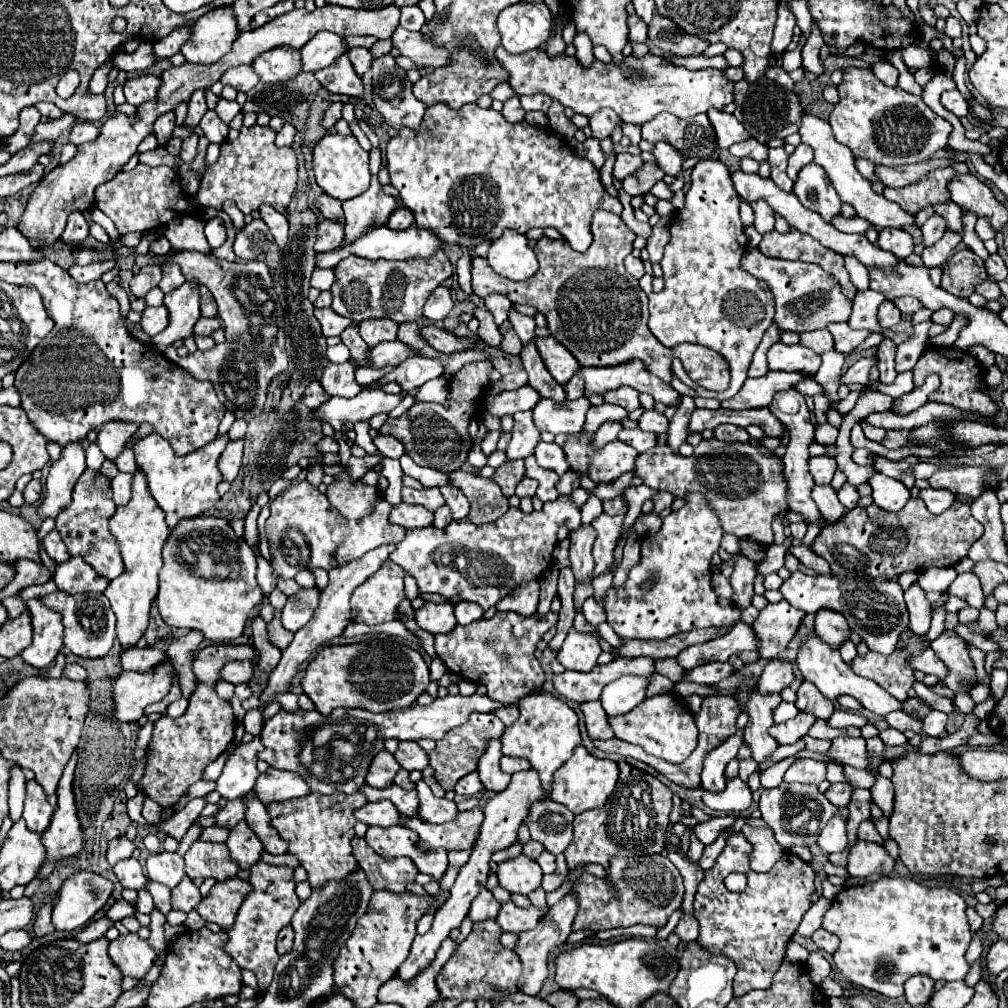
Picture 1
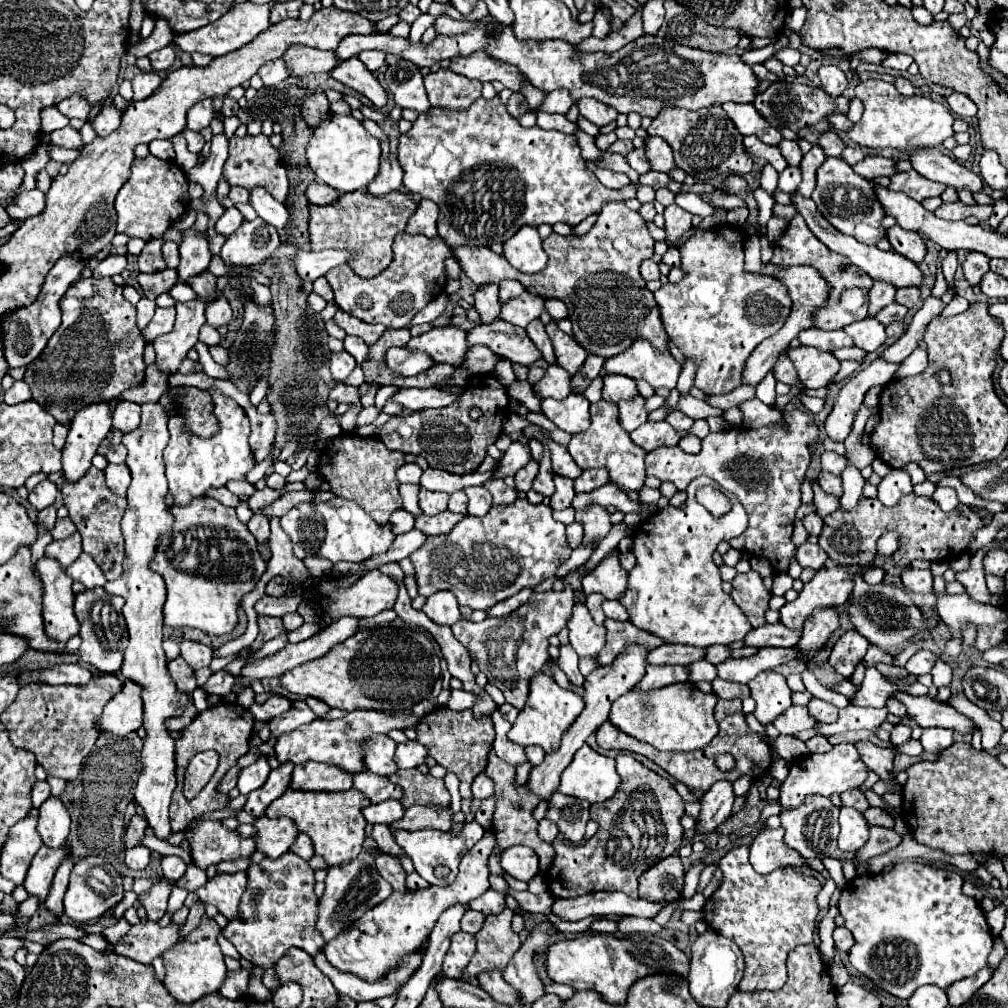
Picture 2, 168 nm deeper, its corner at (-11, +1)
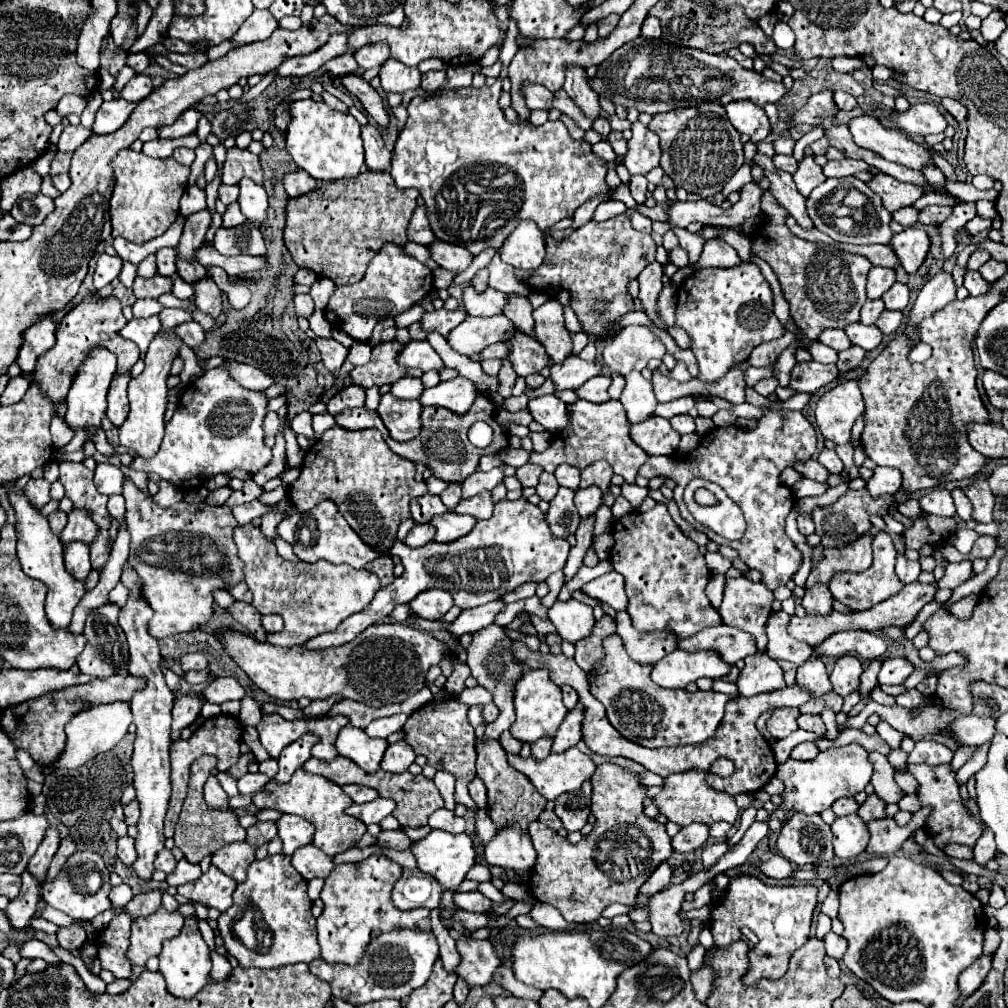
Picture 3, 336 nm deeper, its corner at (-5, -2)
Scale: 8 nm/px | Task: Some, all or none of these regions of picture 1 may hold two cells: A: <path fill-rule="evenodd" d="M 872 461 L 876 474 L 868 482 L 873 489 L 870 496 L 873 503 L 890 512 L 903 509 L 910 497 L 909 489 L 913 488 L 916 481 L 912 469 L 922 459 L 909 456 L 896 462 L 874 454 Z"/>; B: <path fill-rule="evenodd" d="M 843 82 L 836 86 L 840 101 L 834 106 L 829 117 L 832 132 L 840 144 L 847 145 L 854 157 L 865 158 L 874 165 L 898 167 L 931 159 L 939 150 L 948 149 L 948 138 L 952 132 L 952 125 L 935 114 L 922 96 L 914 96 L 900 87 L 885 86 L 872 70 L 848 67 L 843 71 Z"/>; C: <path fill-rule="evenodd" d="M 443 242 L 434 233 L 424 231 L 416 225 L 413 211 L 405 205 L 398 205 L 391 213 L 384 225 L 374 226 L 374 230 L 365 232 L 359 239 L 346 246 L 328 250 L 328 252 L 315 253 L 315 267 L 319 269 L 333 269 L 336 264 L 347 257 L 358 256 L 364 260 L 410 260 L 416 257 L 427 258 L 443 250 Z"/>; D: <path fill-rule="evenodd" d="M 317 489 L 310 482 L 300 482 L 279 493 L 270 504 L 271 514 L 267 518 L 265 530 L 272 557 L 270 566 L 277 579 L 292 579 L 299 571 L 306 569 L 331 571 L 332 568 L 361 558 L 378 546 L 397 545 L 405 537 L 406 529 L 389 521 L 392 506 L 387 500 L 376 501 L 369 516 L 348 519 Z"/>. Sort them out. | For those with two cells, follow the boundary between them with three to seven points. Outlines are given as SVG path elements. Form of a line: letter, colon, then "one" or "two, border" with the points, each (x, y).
A: two, border (876, 473), (880, 472), (893, 477), (908, 489)
B: one
C: two, border (384, 224), (392, 229), (402, 229), (415, 225)
D: one

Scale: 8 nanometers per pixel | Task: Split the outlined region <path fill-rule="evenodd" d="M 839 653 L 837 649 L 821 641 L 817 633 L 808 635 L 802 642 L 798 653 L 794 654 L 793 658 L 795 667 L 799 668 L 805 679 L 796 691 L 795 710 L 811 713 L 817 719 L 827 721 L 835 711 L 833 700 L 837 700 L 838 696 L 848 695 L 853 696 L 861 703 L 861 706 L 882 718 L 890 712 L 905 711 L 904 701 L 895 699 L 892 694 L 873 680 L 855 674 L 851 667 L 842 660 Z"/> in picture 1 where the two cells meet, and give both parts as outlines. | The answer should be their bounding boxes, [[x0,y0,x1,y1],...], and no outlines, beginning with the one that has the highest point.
[[793,633,905,718],[795,681,835,721]]

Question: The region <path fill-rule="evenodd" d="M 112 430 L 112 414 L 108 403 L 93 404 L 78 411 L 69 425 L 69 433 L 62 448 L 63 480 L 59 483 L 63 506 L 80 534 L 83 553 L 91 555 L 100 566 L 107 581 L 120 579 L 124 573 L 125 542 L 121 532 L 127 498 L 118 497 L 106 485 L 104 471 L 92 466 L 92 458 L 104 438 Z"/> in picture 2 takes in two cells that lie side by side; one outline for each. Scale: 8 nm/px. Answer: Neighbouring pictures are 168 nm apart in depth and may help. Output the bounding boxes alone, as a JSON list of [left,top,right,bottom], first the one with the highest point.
[[61,403,112,483],[59,466,127,581]]

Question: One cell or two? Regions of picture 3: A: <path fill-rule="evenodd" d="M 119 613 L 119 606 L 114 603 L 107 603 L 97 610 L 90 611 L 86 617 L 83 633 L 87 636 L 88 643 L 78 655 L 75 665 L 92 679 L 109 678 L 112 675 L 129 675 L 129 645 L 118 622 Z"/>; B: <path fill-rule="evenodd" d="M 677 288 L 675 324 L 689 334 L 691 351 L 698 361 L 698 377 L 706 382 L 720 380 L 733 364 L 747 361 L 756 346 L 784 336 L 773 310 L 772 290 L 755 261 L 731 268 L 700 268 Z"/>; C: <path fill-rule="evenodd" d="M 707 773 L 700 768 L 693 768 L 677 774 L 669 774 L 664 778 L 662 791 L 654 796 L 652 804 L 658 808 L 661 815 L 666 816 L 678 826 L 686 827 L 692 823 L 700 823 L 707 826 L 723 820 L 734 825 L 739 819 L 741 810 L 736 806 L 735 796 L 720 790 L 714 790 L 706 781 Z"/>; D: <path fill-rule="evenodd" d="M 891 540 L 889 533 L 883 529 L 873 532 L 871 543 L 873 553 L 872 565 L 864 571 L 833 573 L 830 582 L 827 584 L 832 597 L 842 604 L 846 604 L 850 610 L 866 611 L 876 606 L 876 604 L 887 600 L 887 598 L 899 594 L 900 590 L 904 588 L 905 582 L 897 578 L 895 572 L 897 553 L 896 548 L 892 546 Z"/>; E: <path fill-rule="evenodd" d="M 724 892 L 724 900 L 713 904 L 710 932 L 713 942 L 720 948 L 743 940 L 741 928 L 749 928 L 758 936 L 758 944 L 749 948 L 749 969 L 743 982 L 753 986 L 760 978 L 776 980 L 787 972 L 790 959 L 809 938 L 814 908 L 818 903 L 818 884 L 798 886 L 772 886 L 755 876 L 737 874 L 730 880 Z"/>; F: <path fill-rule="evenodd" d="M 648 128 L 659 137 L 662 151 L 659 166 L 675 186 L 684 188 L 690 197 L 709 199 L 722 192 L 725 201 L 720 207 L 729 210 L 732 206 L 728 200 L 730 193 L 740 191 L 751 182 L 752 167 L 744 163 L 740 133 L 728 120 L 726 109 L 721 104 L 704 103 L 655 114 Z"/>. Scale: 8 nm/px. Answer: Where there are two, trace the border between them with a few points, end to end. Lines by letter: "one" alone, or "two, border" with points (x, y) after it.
A: one
B: one
C: one
D: one
E: one
F: two, border (744, 163), (725, 182), (721, 188), (722, 191)

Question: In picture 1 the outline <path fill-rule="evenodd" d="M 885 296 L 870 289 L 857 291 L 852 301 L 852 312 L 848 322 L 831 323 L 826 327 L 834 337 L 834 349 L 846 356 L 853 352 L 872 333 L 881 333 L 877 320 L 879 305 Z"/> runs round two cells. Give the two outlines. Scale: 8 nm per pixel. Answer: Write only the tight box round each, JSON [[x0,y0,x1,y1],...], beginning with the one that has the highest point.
[[848,289,885,333],[826,322,872,356]]

